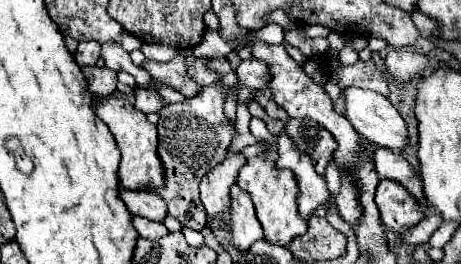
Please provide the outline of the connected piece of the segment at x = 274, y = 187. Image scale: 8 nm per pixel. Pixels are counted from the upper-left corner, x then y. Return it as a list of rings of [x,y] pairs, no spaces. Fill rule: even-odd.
[[[252,117],[250,121],[250,132],[253,136],[267,136],[269,151],[265,153],[265,157],[251,157],[247,161],[247,165],[239,171],[237,177],[237,185],[249,193],[253,205],[255,205],[255,213],[259,223],[263,225],[265,231],[265,239],[273,245],[283,245],[287,247],[293,237],[299,237],[307,231],[307,221],[303,221],[303,217],[297,213],[297,183],[293,181],[293,173],[291,171],[277,171],[273,169],[273,157],[277,157],[277,143],[275,136],[272,135],[263,120]]]

